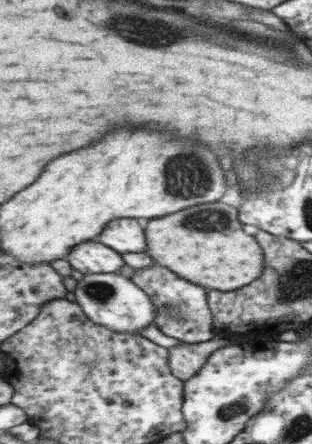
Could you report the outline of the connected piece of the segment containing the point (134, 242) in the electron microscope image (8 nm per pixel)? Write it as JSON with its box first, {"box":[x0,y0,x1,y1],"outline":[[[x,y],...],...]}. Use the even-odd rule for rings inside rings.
{"box":[95,218,146,257],"outline":[[[118,218],[113,219],[105,230],[95,239],[105,244],[124,257],[126,253],[144,253],[144,223],[146,219]]]}

